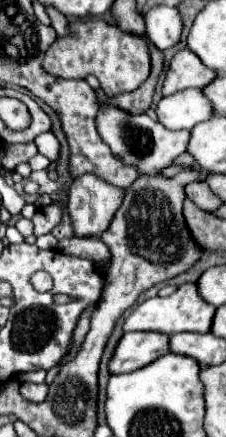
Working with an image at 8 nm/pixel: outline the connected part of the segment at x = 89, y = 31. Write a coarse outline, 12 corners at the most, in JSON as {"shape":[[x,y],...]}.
{"shape":[[105,20],[69,22],[43,56],[47,74],[93,74],[107,96],[137,90],[143,36]]}

